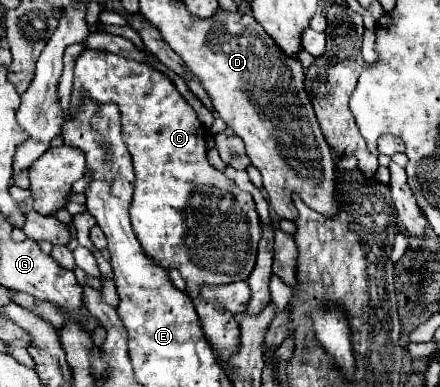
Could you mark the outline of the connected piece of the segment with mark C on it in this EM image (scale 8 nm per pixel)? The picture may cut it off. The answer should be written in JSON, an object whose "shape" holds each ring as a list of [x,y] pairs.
{"shape":[[[85,49],[81,55],[75,57],[75,77],[73,77],[73,93],[71,93],[71,109],[77,109],[83,105],[85,99],[91,99],[95,101],[97,105],[105,105],[105,103],[115,103],[121,111],[121,127],[123,127],[123,139],[127,141],[127,149],[131,153],[131,159],[133,159],[133,167],[135,167],[135,195],[133,195],[133,231],[141,243],[141,247],[145,249],[145,253],[149,257],[153,257],[155,261],[161,261],[161,265],[165,269],[179,269],[185,283],[187,283],[187,293],[191,295],[195,307],[197,307],[197,315],[201,319],[201,325],[203,325],[203,331],[205,331],[205,337],[209,339],[211,347],[217,351],[217,359],[221,363],[221,367],[227,371],[225,367],[225,359],[237,351],[237,345],[239,345],[239,323],[235,321],[235,315],[233,313],[227,313],[221,305],[213,305],[213,303],[207,303],[207,301],[201,301],[199,297],[199,287],[203,283],[209,283],[209,285],[221,285],[221,283],[231,283],[231,281],[239,281],[239,279],[247,279],[253,271],[253,265],[255,265],[255,259],[257,259],[257,243],[259,243],[259,237],[261,237],[261,225],[259,225],[259,215],[255,211],[255,201],[249,193],[241,191],[223,171],[217,171],[213,165],[209,165],[207,161],[207,145],[205,145],[205,127],[203,123],[197,119],[197,113],[193,111],[193,107],[181,97],[181,93],[177,91],[177,87],[171,83],[171,79],[167,75],[163,75],[161,71],[153,69],[149,63],[141,63],[141,61],[133,61],[133,59],[127,59],[127,57],[121,57],[121,55],[115,55],[115,53],[107,53],[107,51],[93,51],[93,49]]]}

